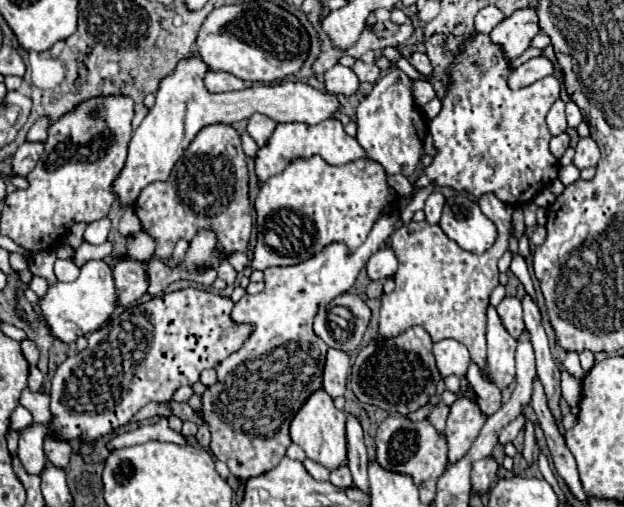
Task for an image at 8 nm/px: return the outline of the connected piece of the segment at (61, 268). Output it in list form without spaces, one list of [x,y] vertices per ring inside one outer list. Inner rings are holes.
[[[57,260],[55,262],[55,276],[59,282],[71,282],[79,276],[79,268],[71,260]]]

